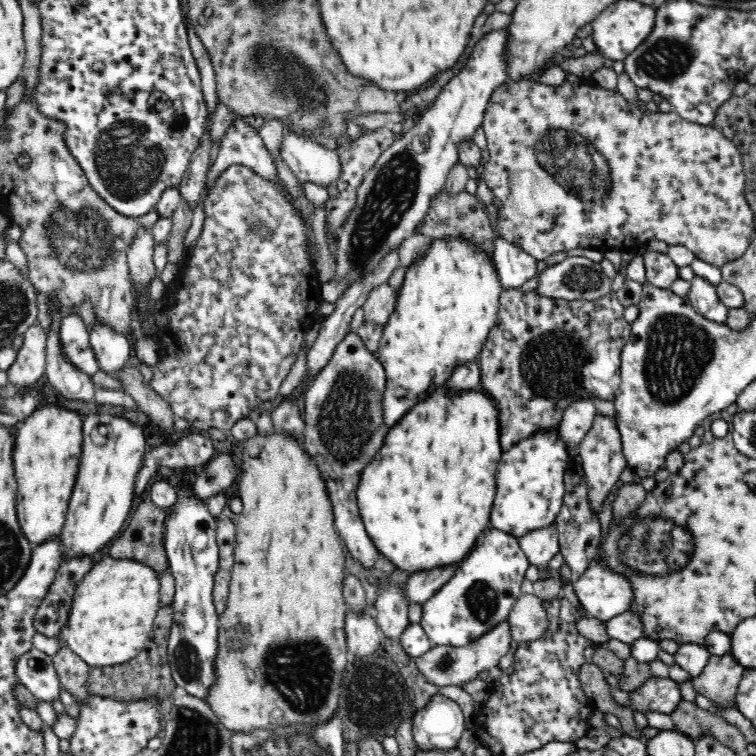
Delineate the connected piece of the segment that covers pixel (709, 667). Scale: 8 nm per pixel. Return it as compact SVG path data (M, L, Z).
M731 651L711 655L702 675L692 681L695 691L714 702L718 708L734 707L744 668L734 660Z

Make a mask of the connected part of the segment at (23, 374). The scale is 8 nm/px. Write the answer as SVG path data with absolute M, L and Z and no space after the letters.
M34 324L22 336L21 347L7 370L9 382L18 385L20 390L39 384L40 376L45 373L46 334L44 328Z

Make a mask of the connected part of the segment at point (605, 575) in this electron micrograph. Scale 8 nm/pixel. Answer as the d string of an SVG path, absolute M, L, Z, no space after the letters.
M589 562L587 569L571 585L579 604L588 616L608 620L627 610L632 602L634 584L628 575L605 569L603 562Z

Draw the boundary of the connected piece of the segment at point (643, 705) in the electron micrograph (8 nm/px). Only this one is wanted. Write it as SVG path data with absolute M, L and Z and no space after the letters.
M653 676L639 686L638 689L628 692L628 704L624 707L648 715L660 713L670 715L680 704L682 696L678 691L678 684L671 678Z

